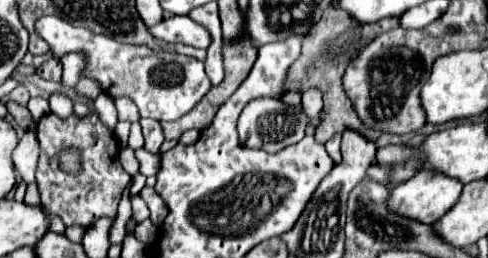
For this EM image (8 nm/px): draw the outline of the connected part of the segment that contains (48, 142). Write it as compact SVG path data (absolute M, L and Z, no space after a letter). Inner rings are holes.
M46 113L40 123L38 123L38 141L40 141L40 159L38 159L38 169L36 169L36 183L38 191L42 197L42 205L58 215L66 227L70 225L82 225L82 227L92 227L100 217L116 219L118 215L118 201L126 189L126 185L132 181L132 177L122 169L118 153L120 153L120 143L118 139L102 125L102 121L92 113L84 119L78 119L76 115L70 115L68 119L60 119L54 113ZM64 149L76 149L80 155L80 173L64 173L60 167L60 151Z

